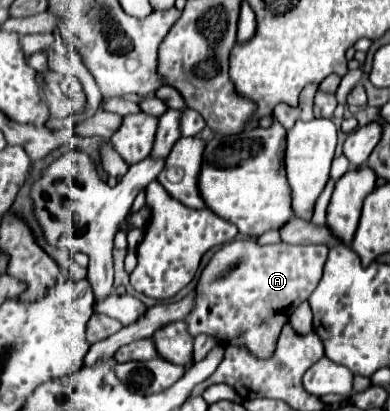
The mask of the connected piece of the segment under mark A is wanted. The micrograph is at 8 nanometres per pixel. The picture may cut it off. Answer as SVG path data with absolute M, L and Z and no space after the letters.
M231 241L223 245L197 283L197 305L187 315L189 333L217 335L225 345L245 345L257 357L269 357L281 327L293 309L309 299L321 281L327 259L325 245L257 245L257 241Z

